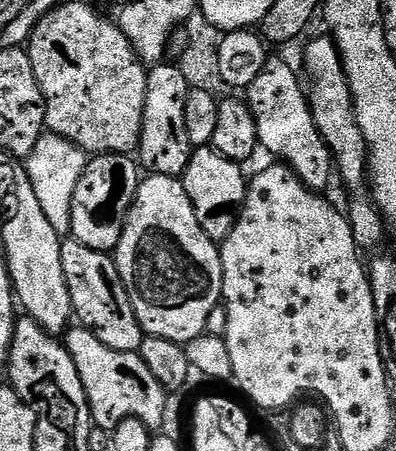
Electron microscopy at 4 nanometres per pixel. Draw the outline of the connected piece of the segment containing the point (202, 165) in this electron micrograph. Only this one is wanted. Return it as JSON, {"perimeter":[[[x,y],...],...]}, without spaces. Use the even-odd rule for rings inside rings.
{"perimeter":[[[211,147],[193,149],[192,158],[183,175],[186,195],[190,195],[190,203],[194,207],[194,215],[198,215],[198,223],[202,223],[202,231],[210,235],[210,239],[222,243],[234,231],[236,218],[240,216],[240,208],[248,194],[249,178],[244,177],[243,168],[234,161],[224,158],[218,150]]]}

